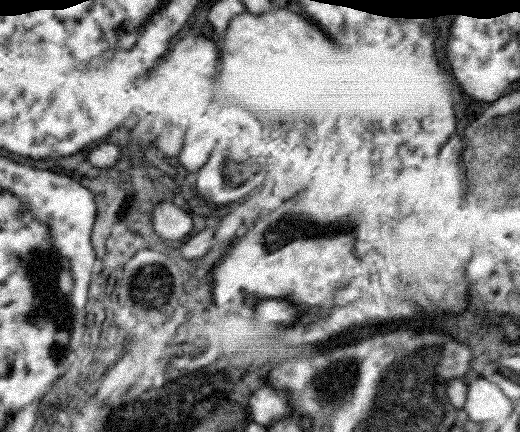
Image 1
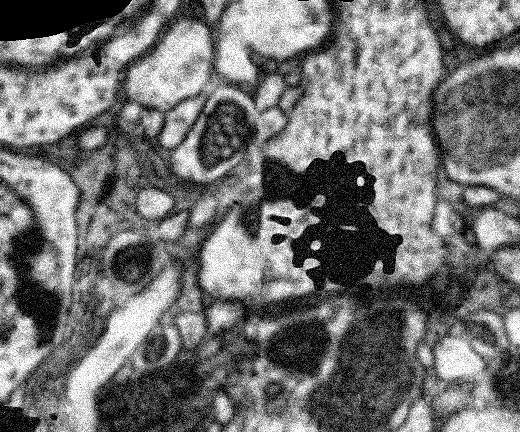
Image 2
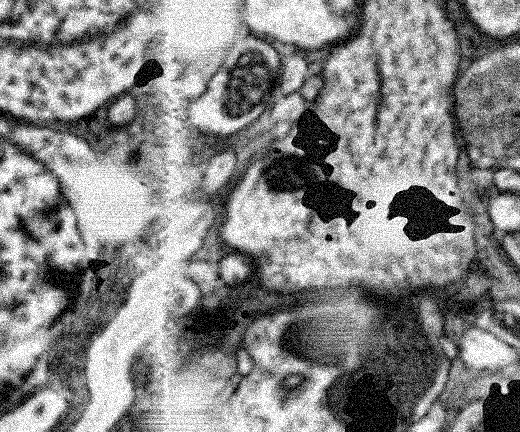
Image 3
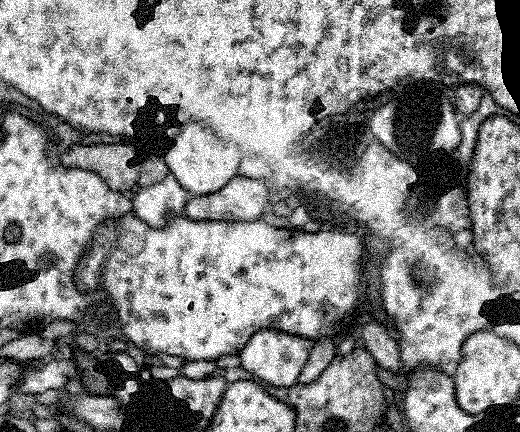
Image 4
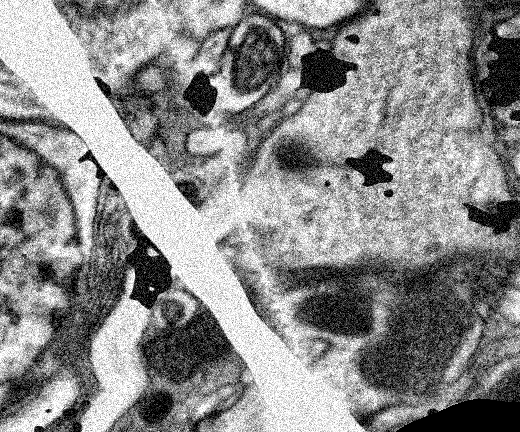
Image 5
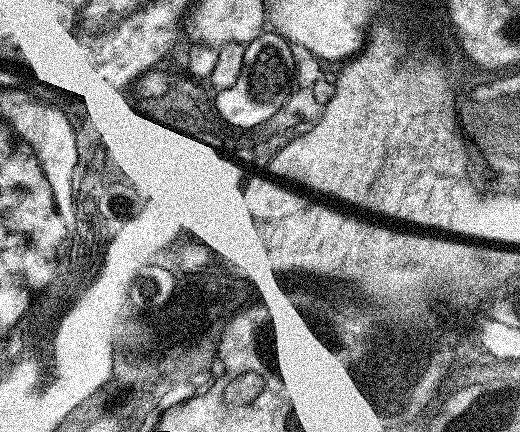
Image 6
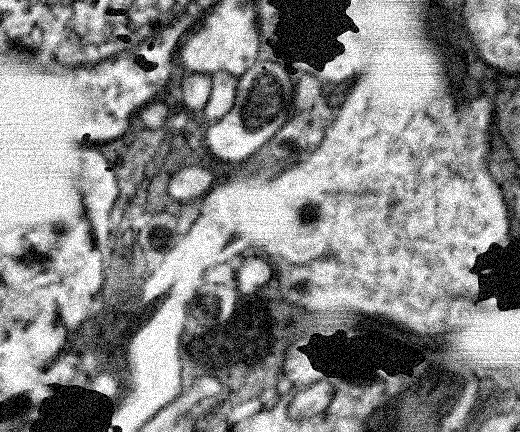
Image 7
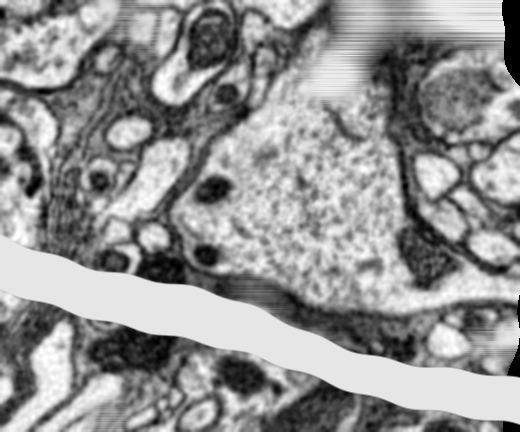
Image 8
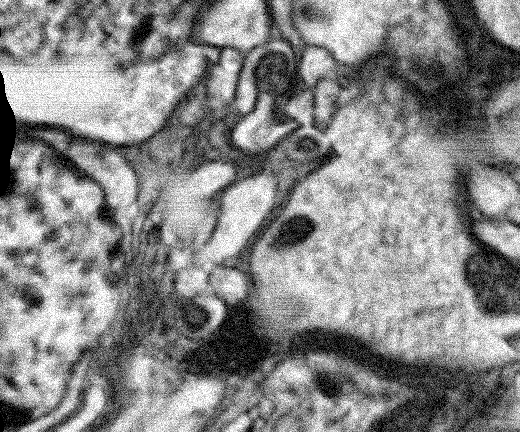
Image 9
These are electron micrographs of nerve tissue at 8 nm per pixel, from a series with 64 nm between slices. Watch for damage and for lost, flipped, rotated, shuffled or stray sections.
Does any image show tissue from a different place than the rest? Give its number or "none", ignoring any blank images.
4

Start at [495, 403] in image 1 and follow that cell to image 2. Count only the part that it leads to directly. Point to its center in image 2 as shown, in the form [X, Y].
[455, 360]

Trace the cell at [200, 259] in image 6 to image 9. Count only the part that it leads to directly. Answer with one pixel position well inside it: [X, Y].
[233, 288]

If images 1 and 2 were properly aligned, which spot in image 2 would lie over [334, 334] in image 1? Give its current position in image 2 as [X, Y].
[295, 294]

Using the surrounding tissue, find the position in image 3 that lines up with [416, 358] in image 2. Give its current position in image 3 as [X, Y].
[436, 348]

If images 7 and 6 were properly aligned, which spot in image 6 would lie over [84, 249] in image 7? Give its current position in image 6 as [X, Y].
[48, 213]

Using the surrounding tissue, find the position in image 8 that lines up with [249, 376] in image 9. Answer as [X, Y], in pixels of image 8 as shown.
[156, 370]

